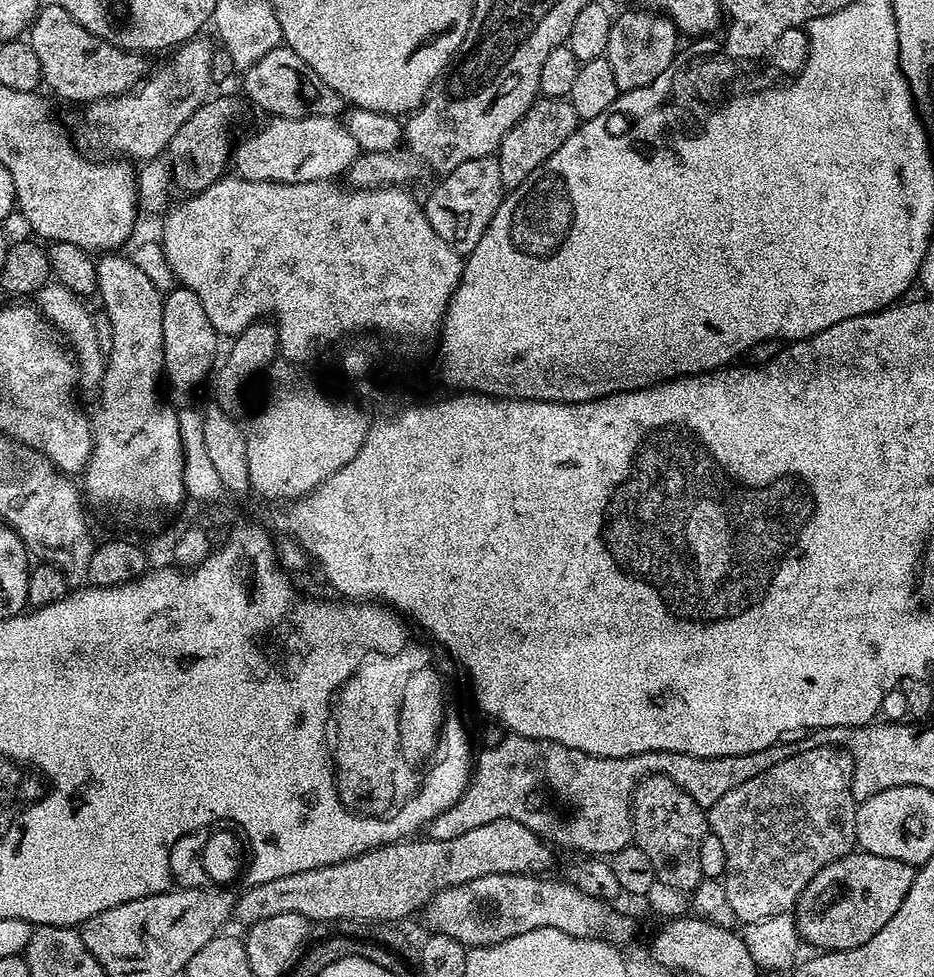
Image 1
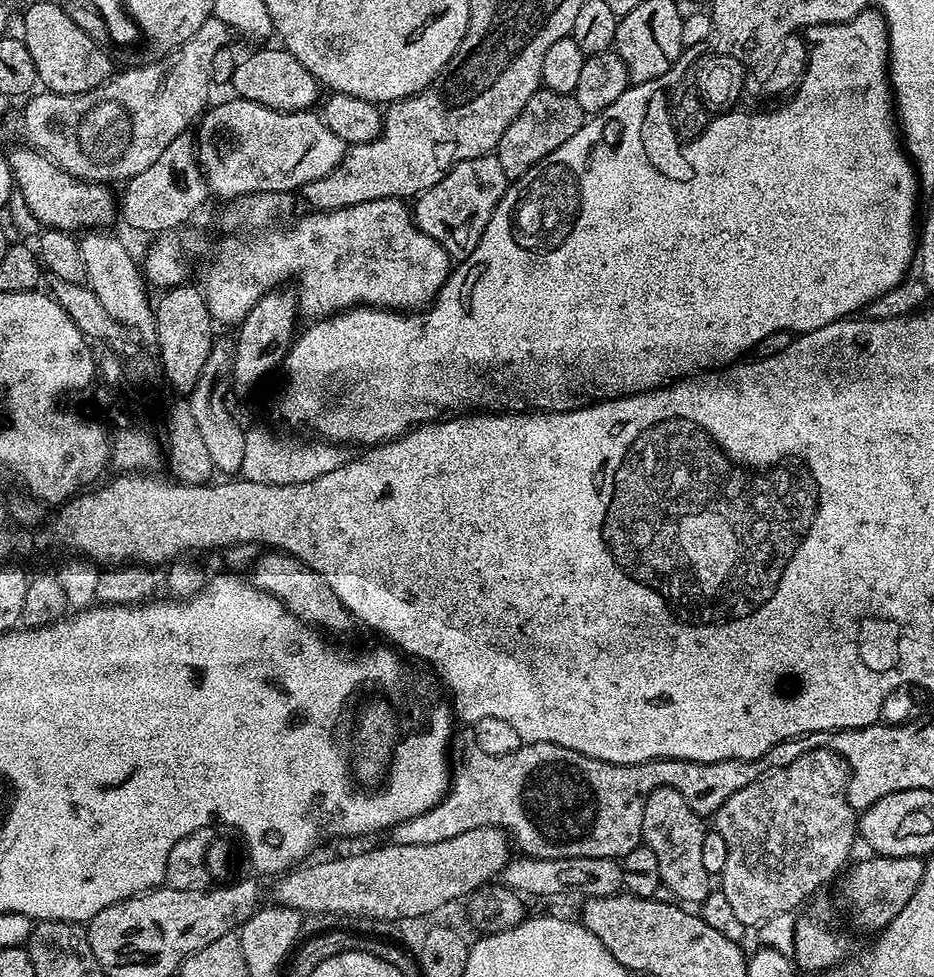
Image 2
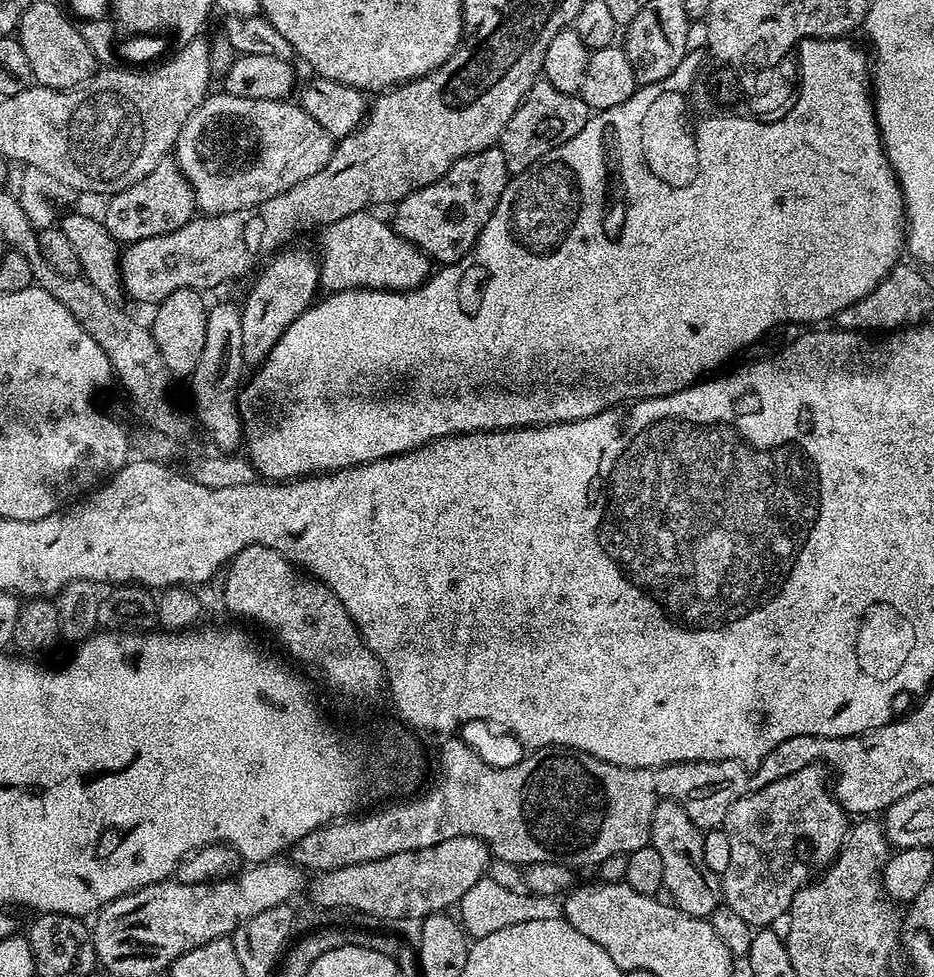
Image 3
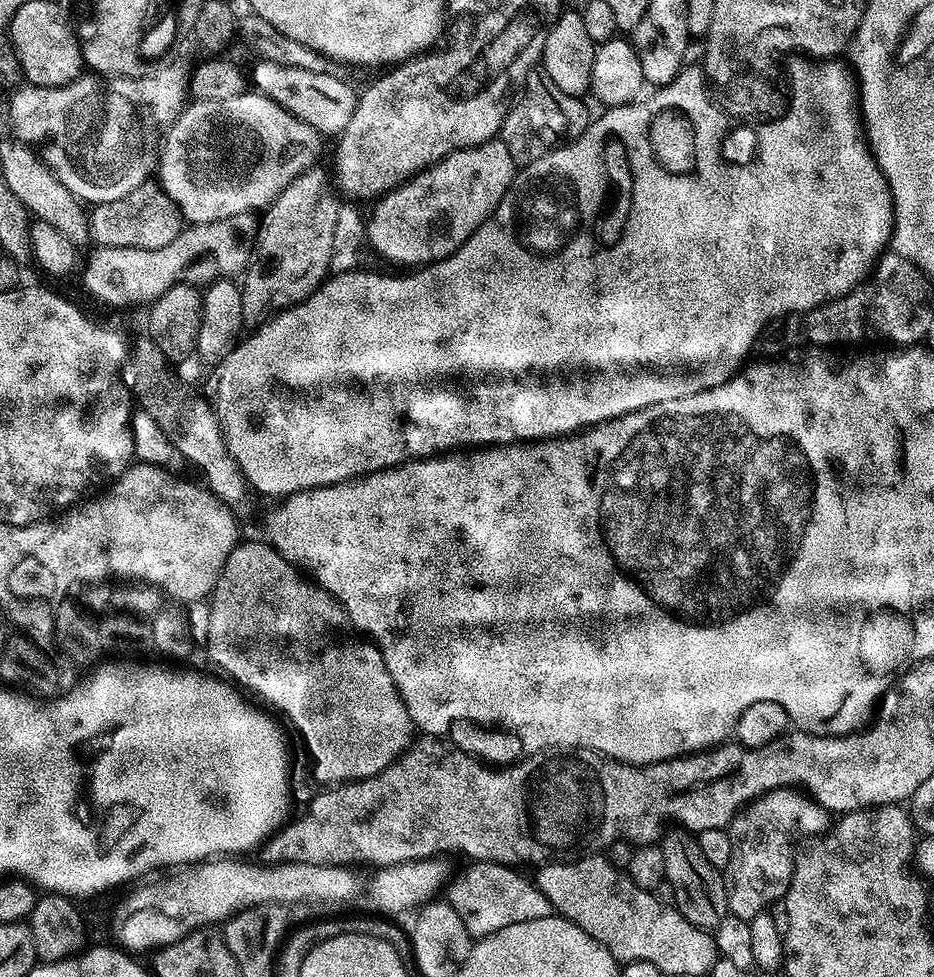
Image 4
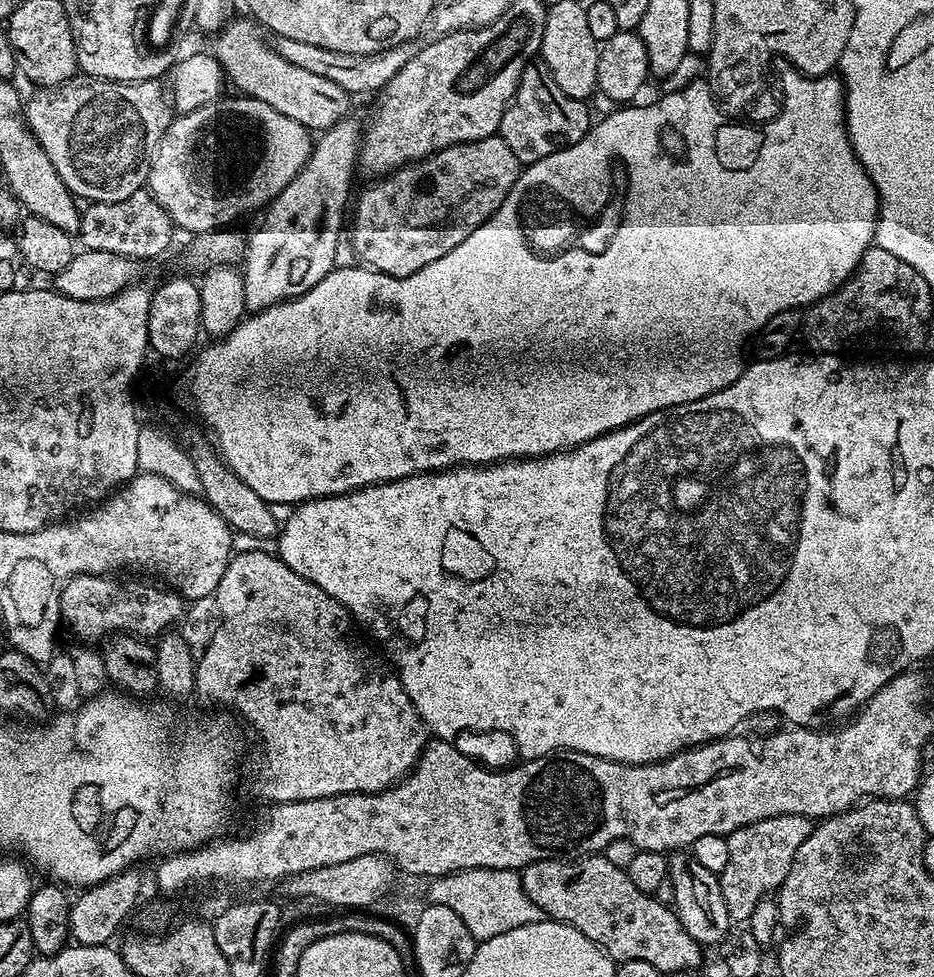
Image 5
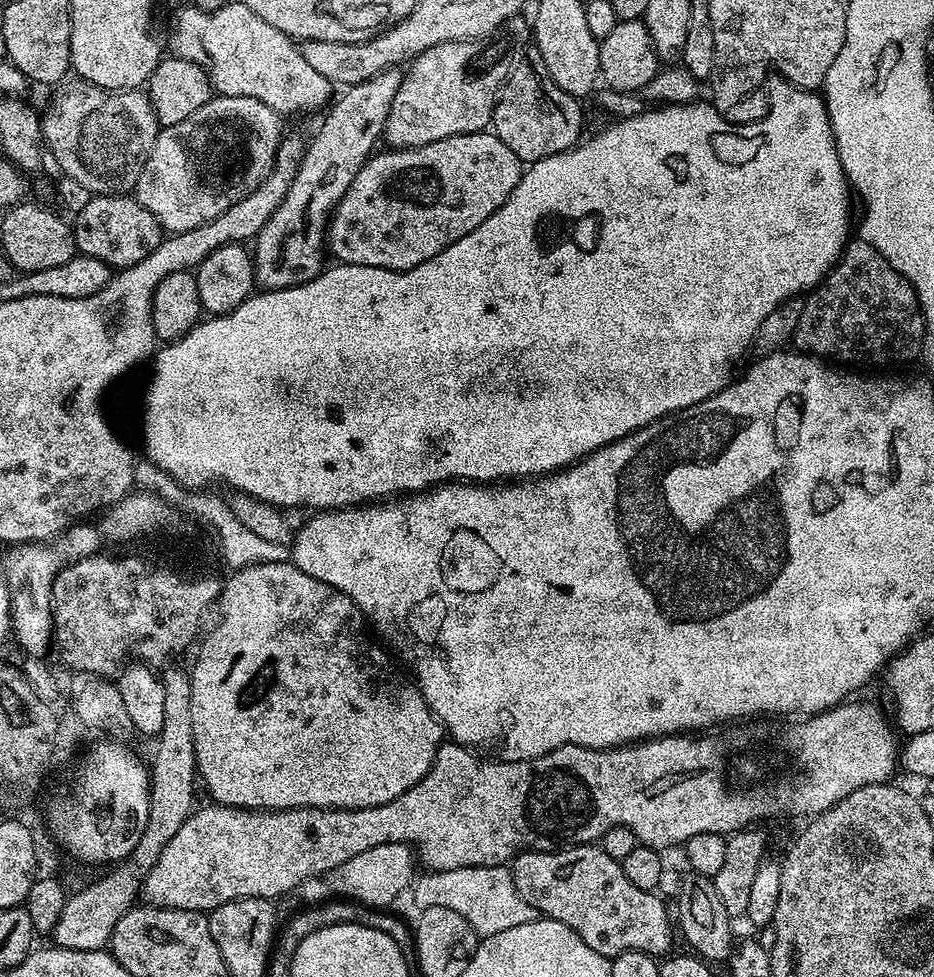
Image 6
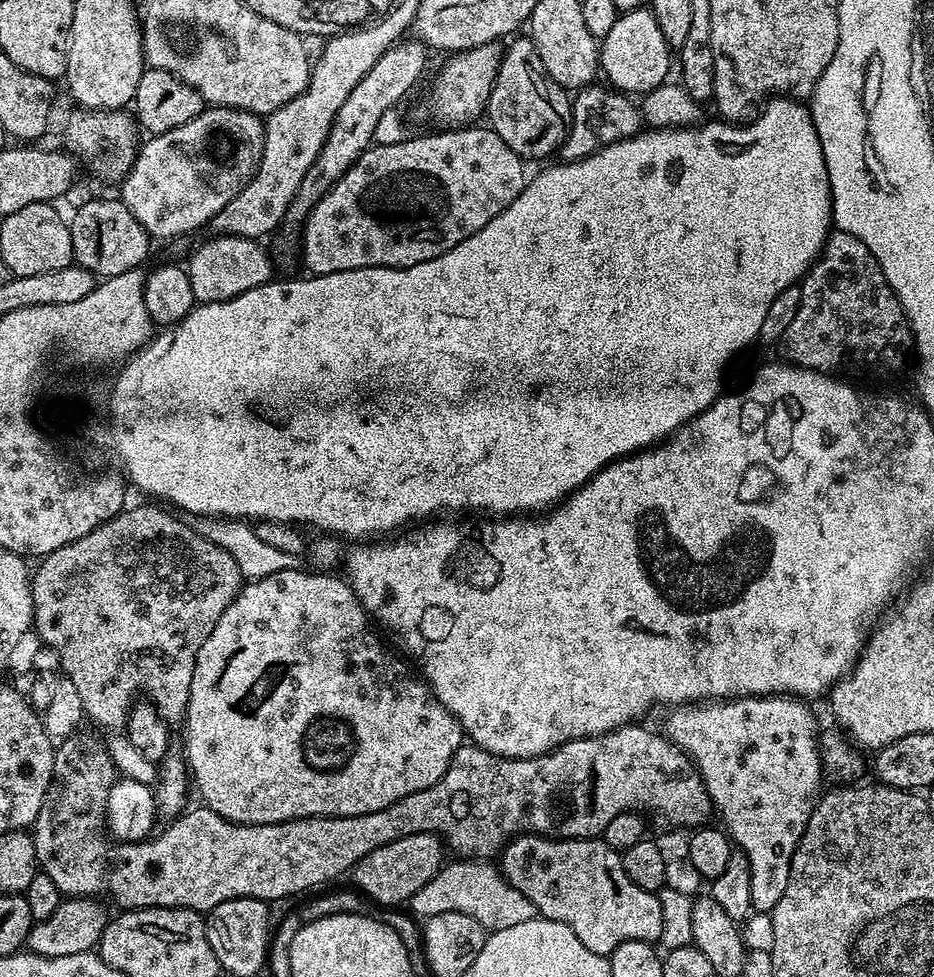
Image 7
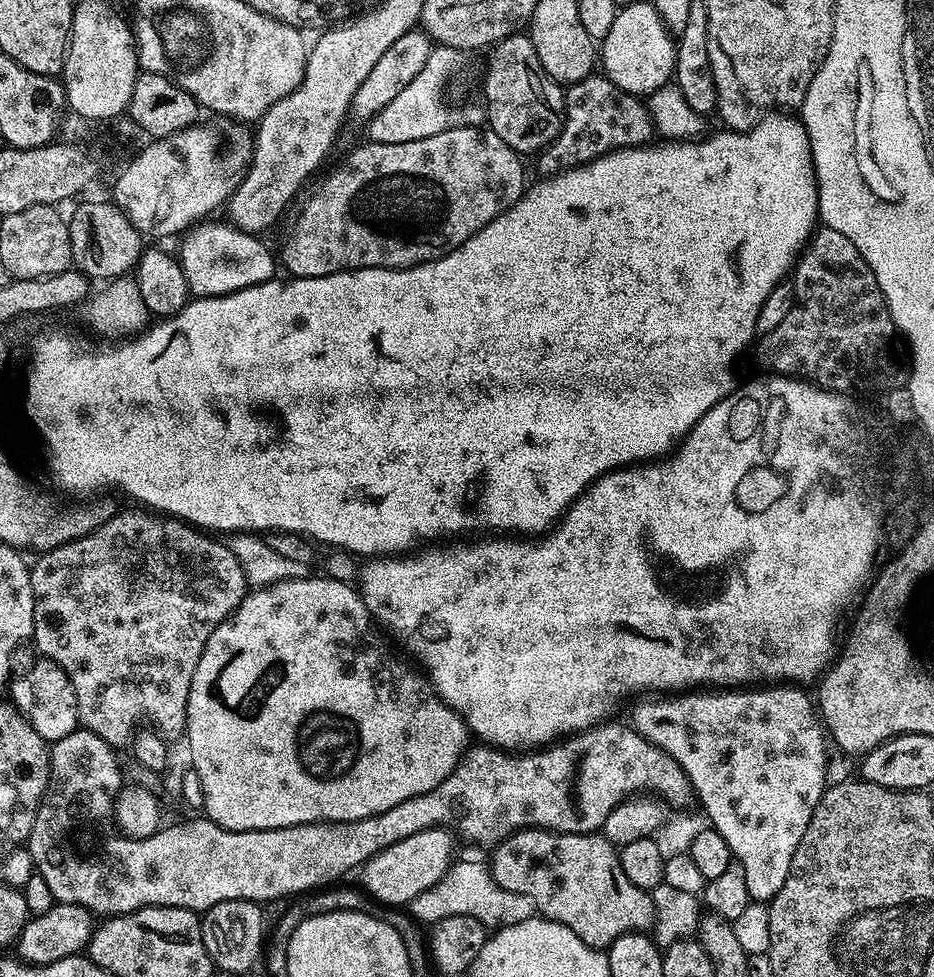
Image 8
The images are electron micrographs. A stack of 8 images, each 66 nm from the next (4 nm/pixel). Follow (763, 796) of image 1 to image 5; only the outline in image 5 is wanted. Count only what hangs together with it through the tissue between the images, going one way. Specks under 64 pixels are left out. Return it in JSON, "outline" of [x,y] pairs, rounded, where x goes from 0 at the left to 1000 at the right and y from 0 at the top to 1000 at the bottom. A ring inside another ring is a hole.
{"outline":[[[836,833],[810,838],[808,843],[796,843],[793,847],[779,853],[782,882],[777,882],[777,890],[769,896],[773,919],[785,943],[799,944],[814,921],[835,910],[854,866],[869,853],[870,846],[870,840],[866,836]]]}

